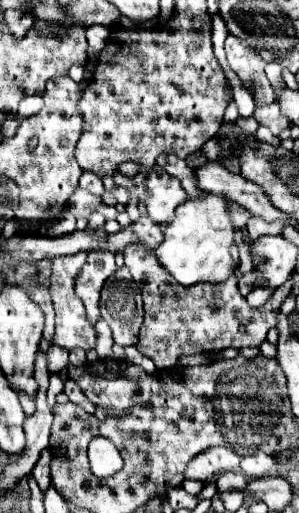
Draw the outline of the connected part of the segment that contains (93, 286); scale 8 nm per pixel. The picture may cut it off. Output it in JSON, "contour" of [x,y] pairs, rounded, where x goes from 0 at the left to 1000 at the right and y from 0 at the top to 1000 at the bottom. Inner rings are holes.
{"contour":[[[301,491],[261,542],[254,542],[254,573],[274,581],[281,596],[288,596],[288,616],[294,628],[321,632],[334,620],[334,600],[328,600],[328,585],[334,585],[334,565],[348,558],[348,550],[381,538],[388,530],[388,511],[381,499],[368,491]]]}

